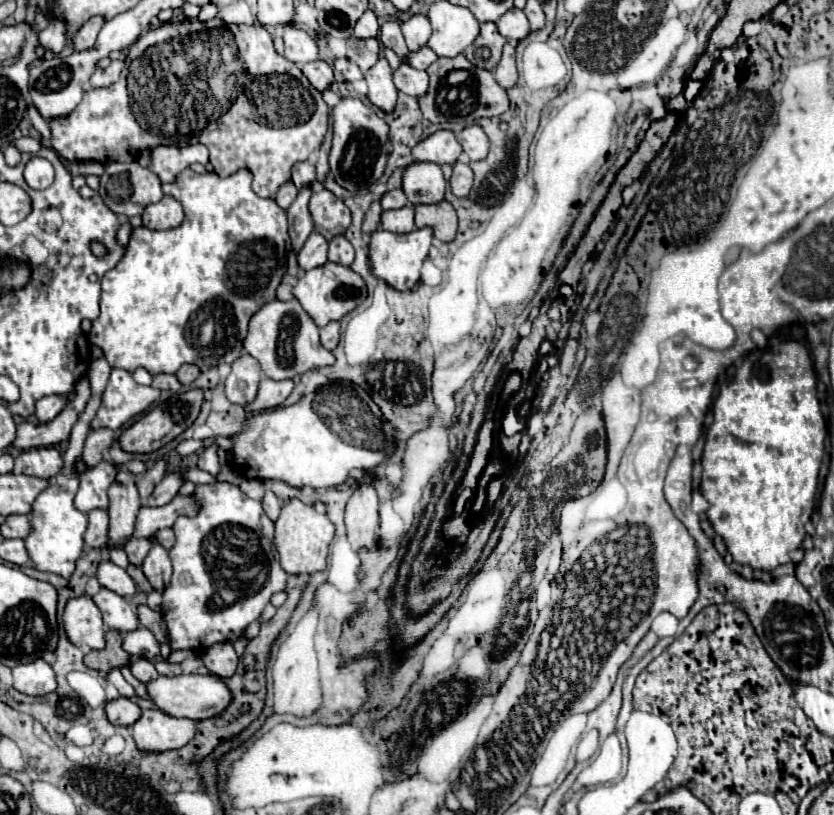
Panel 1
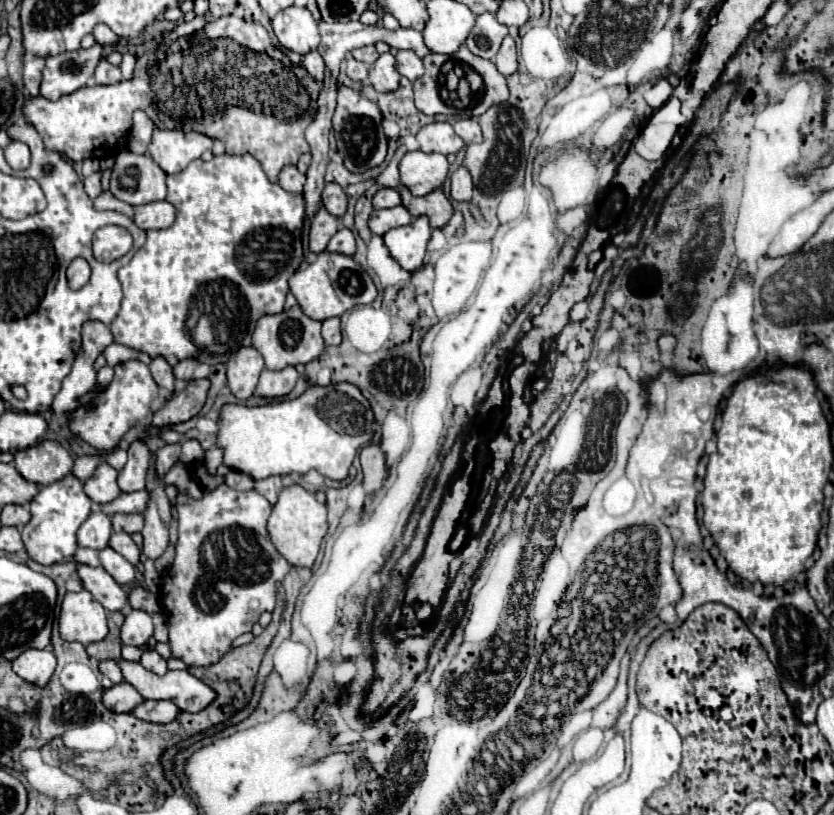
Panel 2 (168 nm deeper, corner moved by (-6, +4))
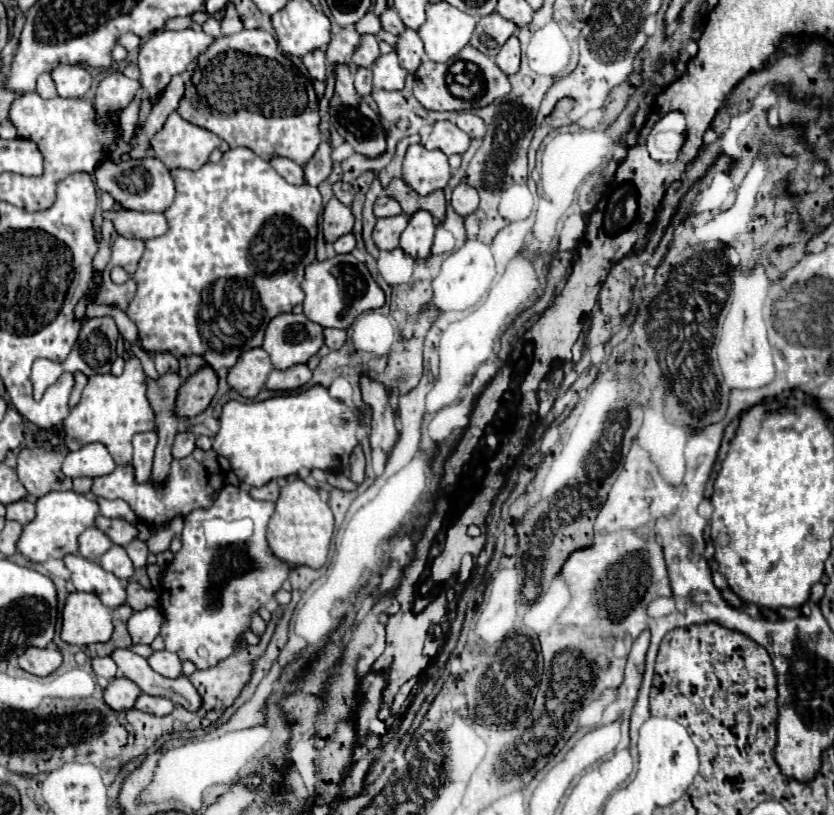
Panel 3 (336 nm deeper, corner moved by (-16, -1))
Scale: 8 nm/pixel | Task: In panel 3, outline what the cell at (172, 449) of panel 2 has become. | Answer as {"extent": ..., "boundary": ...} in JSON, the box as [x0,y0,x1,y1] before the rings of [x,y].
{"extent":[172,431,196,459],"boundary":[[[184,431],[184,433],[178,433],[176,435],[176,441],[174,441],[174,447],[172,447],[172,457],[174,459],[184,459],[188,457],[194,449],[196,449],[196,437],[190,433],[190,431]]]}

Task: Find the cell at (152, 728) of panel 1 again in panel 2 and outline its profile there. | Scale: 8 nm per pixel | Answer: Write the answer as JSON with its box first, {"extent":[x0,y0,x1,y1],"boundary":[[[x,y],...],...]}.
{"extent":[132,700,180,724],"boundary":[[[144,700],[132,710],[136,718],[142,718],[146,722],[156,722],[156,724],[172,722],[178,712],[180,710],[170,700]]]}

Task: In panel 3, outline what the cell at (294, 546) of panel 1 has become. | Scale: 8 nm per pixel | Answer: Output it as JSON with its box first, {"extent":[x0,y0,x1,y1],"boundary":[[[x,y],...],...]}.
{"extent":[268,479,334,569],"boundary":[[[302,479],[290,481],[280,491],[280,499],[276,501],[276,511],[268,525],[268,543],[276,557],[286,561],[290,567],[306,565],[318,569],[326,563],[328,547],[334,531],[334,515],[328,503],[324,503],[316,489],[306,485]]]}

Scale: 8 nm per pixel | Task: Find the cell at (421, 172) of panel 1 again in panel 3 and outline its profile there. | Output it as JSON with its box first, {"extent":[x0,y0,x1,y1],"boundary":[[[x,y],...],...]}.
{"extent":[402,145,452,195],"boundary":[[[410,145],[402,165],[402,179],[420,195],[444,189],[452,177],[448,157],[442,151],[428,151],[422,145]]]}

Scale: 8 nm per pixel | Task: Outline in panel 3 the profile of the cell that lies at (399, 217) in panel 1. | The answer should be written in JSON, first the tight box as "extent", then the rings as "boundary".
{"extent":[372,215,408,249],"boundary":[[[396,215],[396,217],[382,217],[378,219],[372,239],[378,245],[378,249],[396,249],[400,243],[400,235],[404,227],[408,225],[408,215]]]}

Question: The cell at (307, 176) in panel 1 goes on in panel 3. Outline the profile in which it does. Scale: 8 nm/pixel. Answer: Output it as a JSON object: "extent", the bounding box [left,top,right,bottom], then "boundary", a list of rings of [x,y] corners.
{"extent":[304,141,332,185],"boundary":[[[322,141],[314,157],[304,167],[304,179],[308,185],[320,185],[330,175],[332,171],[330,153],[332,153],[332,147],[326,141]]]}

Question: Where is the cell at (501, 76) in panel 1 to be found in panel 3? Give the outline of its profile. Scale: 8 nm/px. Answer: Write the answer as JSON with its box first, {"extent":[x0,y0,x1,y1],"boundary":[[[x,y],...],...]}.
{"extent":[496,35,520,75],"boundary":[[[512,35],[512,37],[504,43],[502,51],[500,51],[498,57],[496,57],[496,65],[498,65],[506,75],[512,75],[512,73],[516,73],[516,71],[520,69],[520,41],[518,41],[516,35]]]}

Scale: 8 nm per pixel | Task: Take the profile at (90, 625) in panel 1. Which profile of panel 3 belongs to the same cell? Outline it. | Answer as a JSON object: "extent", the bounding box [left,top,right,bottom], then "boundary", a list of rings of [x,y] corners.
{"extent":[62,593,112,647],"boundary":[[[70,593],[62,611],[62,641],[88,647],[112,637],[112,611],[92,593]]]}

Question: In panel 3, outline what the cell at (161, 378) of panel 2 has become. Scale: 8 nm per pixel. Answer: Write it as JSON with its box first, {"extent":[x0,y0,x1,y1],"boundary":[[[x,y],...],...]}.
{"extent":[154,353,178,375],"boundary":[[[158,353],[154,355],[154,363],[156,363],[156,371],[160,375],[166,375],[166,373],[178,373],[178,359],[170,353]]]}

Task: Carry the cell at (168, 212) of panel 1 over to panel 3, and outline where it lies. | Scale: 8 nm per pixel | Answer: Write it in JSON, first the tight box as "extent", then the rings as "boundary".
{"extent":[106,211,168,239],"boundary":[[[108,211],[106,215],[112,219],[116,233],[124,237],[136,239],[152,239],[160,237],[168,231],[168,219],[164,213],[140,213],[140,211]]]}

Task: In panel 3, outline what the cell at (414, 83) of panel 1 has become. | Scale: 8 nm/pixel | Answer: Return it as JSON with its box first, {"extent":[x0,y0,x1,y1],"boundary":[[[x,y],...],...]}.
{"extent":[396,29,424,75],"boundary":[[[406,29],[406,33],[402,33],[398,37],[396,53],[398,53],[400,67],[414,75],[418,71],[422,59],[424,59],[424,45],[422,45],[418,33],[412,31],[412,29]]]}

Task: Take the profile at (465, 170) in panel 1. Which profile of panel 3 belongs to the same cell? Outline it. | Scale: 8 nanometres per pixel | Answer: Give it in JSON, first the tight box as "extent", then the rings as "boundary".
{"extent":[452,183,480,217],"boundary":[[[460,183],[454,193],[452,193],[452,207],[456,209],[456,213],[460,213],[462,217],[470,215],[472,211],[478,209],[480,203],[480,195],[474,187],[468,187],[466,183]]]}

